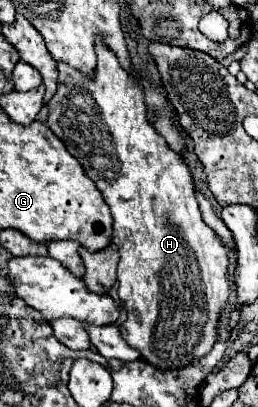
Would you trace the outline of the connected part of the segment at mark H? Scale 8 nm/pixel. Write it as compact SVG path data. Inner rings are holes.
M101 36L95 38L95 50L97 50L97 66L95 66L95 74L93 76L85 76L79 74L79 70L67 66L65 62L59 62L59 78L57 78L57 92L51 98L51 102L47 104L49 108L49 120L47 126L57 134L57 138L63 140L65 148L69 150L71 156L75 156L79 160L79 164L85 168L85 174L95 182L95 186L99 188L99 192L103 194L103 200L107 202L107 206L111 208L113 214L113 244L119 246L119 272L117 272L117 282L119 282L119 298L125 304L127 310L127 320L119 326L119 332L123 336L123 340L141 352L141 358L147 360L149 364L153 364L155 368L161 370L179 370L185 368L187 364L193 364L197 360L201 360L217 342L219 336L219 324L221 324L221 312L223 308L229 304L229 294L231 294L231 286L229 286L229 254L227 248L223 246L221 238L203 222L201 212L199 212L199 204L197 204L197 188L195 188L195 180L191 174L189 164L185 162L185 158L175 152L169 150L165 138L155 130L155 126L151 126L151 122L147 122L147 104L145 104L145 90L143 84L135 78L135 72L123 70L123 66L119 64L117 54L105 44L105 40Z

